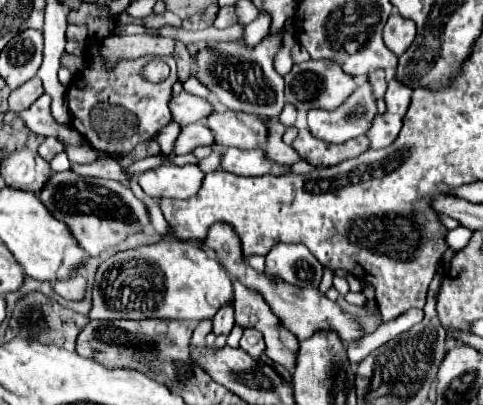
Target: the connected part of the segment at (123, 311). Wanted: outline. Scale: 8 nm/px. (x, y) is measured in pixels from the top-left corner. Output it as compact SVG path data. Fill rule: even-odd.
M160 240L150 246L140 246L134 250L124 250L108 260L100 262L92 288L92 320L140 320L140 318L162 318L162 320L194 320L214 318L222 304L232 302L232 282L220 270L218 260L206 254L202 246Z

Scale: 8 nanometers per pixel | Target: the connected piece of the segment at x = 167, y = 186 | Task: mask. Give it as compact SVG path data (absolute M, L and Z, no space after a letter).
M164 164L138 176L140 188L152 198L192 198L202 186L204 172L196 164Z

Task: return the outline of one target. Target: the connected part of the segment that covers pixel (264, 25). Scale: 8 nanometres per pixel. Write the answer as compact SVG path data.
M260 12L260 18L250 22L244 28L244 42L248 48L254 48L256 44L260 44L264 40L264 36L268 34L268 26L270 26L270 16L266 12Z

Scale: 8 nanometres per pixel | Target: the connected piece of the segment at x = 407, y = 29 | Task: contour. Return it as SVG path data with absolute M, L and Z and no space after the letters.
M392 14L384 26L384 44L396 54L402 56L416 36L416 24L400 14Z

